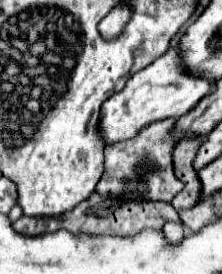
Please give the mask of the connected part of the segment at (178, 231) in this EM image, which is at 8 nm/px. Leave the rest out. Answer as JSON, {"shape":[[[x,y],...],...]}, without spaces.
{"shape":[[[167,222],[165,228],[163,228],[163,234],[165,234],[165,238],[167,238],[171,244],[175,244],[175,242],[181,242],[181,240],[185,238],[185,228],[183,228],[183,224]]]}

